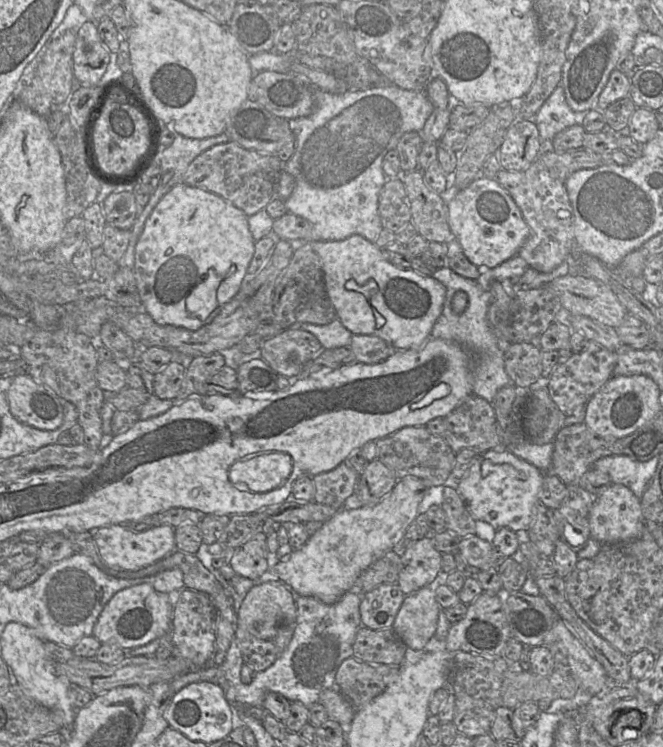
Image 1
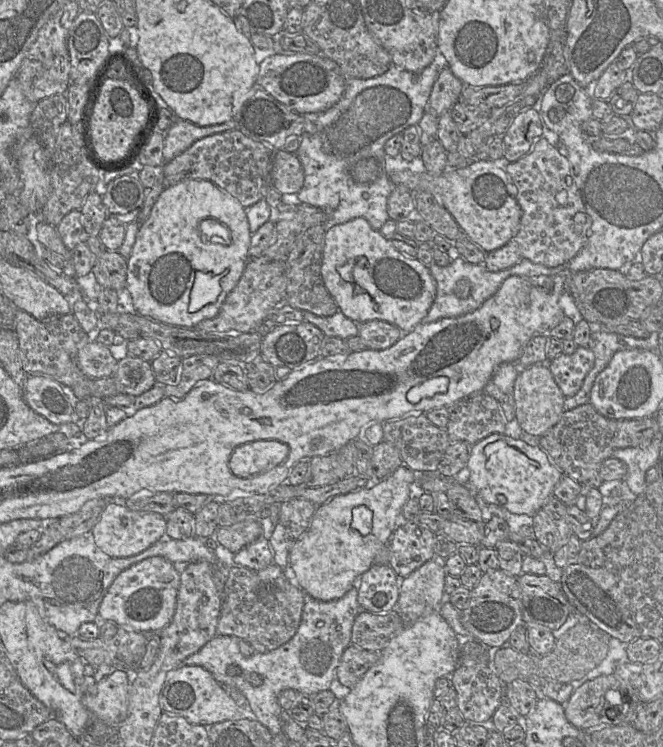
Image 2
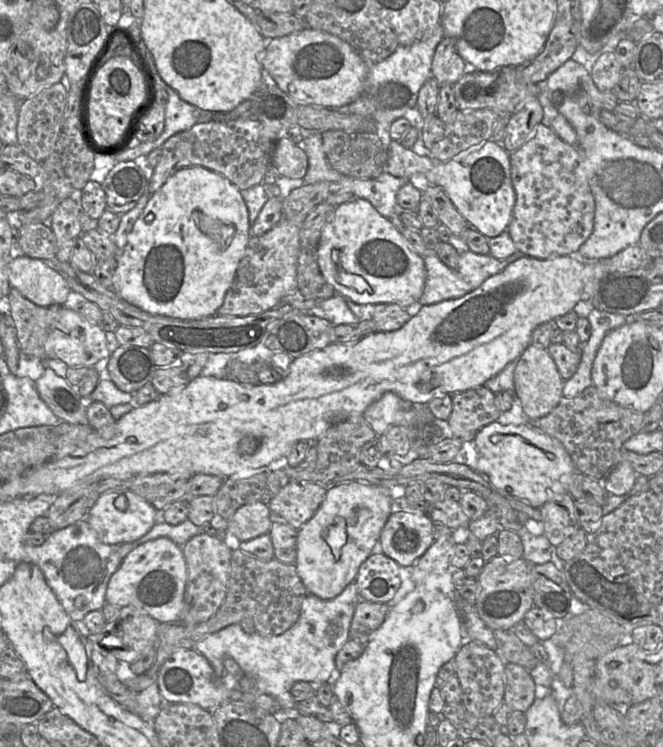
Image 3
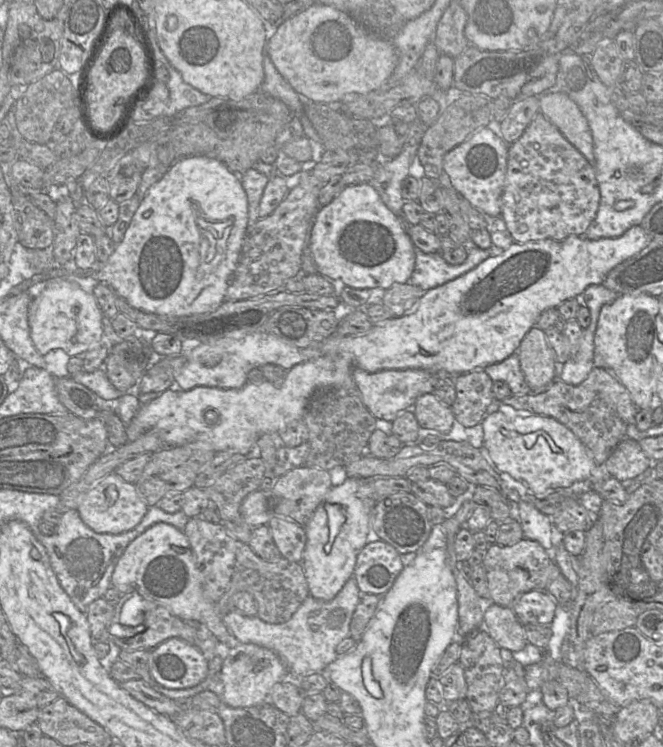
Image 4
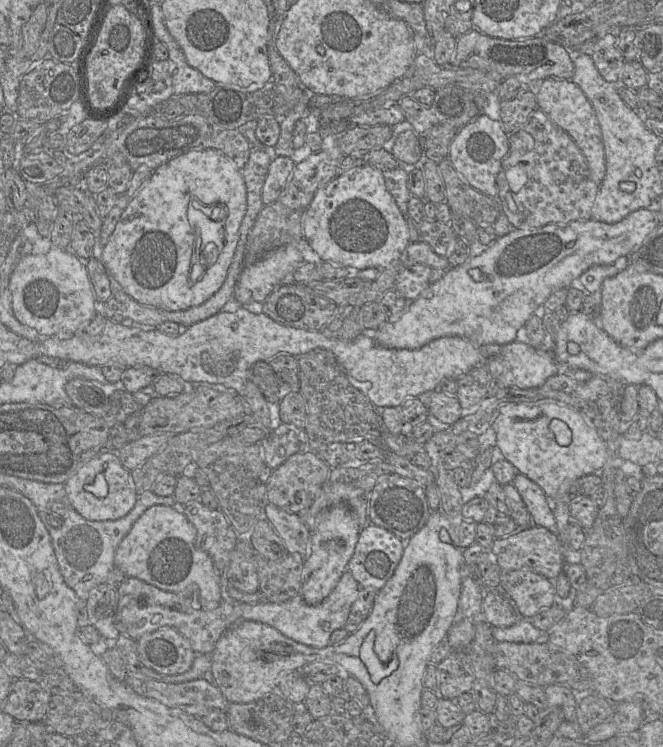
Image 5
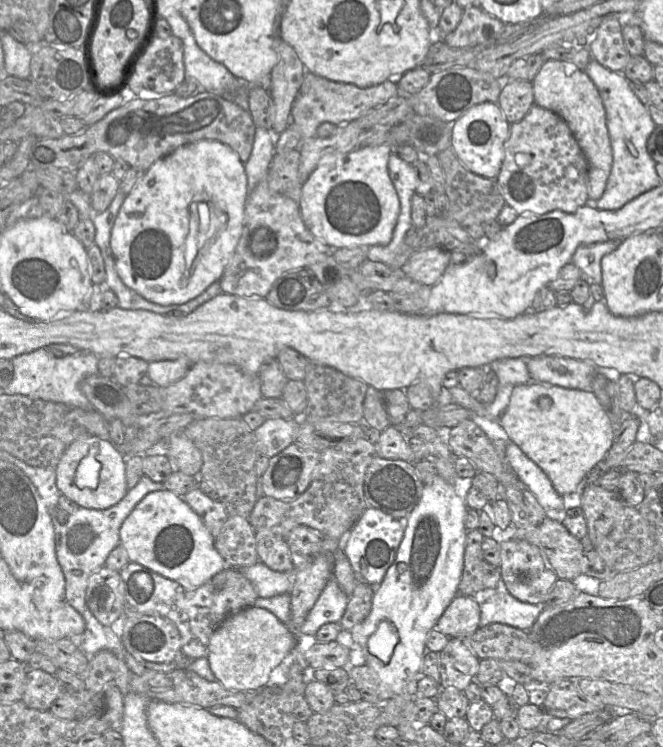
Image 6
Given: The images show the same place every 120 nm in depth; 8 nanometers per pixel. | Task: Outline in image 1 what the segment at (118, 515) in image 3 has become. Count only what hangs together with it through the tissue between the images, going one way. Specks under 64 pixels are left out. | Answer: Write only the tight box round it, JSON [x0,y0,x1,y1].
[93,524,176,571]

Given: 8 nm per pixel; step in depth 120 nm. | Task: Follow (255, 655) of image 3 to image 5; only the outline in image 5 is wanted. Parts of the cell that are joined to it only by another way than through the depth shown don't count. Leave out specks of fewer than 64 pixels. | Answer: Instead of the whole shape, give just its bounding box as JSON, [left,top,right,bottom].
[222,570,361,648]

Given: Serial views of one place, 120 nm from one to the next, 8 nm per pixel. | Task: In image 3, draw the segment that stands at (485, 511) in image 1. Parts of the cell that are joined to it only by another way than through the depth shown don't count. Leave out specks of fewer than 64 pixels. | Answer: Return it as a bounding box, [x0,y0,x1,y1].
[475,421,576,508]

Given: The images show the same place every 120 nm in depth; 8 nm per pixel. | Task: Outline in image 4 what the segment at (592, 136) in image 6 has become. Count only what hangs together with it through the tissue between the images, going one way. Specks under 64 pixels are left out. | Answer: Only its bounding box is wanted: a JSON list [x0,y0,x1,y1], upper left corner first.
[538,91,594,165]

